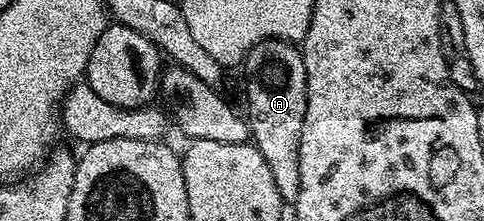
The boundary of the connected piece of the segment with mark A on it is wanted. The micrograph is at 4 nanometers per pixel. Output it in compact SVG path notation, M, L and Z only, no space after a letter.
M266 39L247 53L245 67L252 142L264 161L268 161L272 181L276 181L276 193L280 193L283 204L292 205L300 193L300 133L306 112L306 70L302 52L284 39Z

